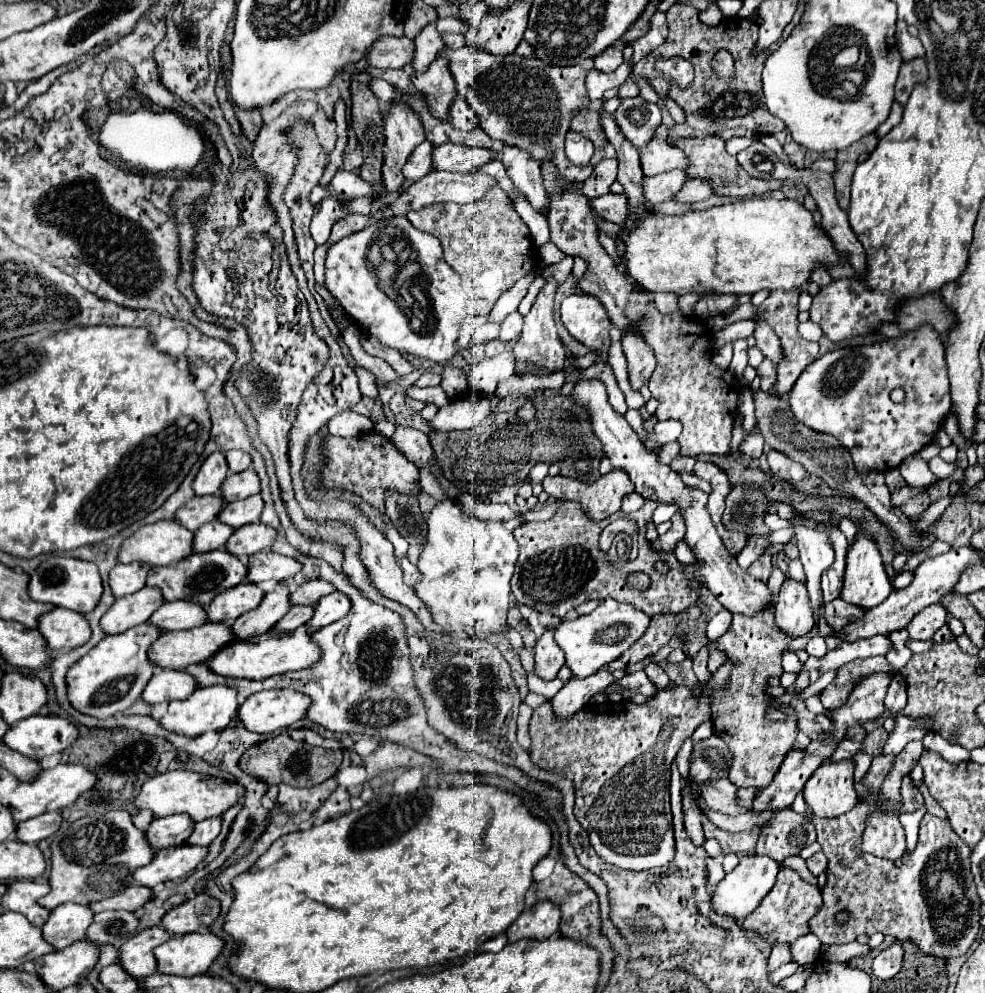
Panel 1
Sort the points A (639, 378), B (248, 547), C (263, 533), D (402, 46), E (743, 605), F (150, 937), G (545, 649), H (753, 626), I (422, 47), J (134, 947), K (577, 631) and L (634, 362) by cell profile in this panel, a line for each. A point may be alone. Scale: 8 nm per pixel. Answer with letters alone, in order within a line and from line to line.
A L
B C
D
E
F J
G
H
I
K

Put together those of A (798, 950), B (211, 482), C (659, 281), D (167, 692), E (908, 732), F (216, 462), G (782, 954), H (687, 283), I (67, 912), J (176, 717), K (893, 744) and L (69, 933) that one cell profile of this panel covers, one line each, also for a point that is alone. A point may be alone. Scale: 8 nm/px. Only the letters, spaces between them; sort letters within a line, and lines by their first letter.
A
B F
C H
D
E K
G
I L
J

